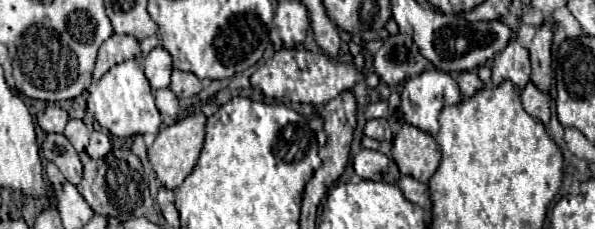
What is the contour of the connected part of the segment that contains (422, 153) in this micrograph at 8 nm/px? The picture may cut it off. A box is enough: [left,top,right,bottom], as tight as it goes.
[391,124,441,182]

